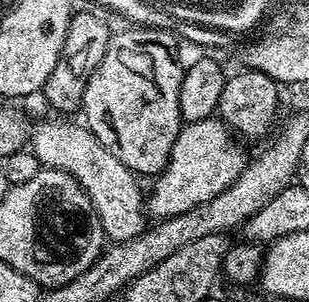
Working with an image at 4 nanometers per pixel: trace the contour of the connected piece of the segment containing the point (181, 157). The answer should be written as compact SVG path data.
M220 118L185 123L171 149L169 164L152 180L153 192L147 195L148 214L157 221L169 219L223 193L243 173L247 162L244 149L236 141Z

